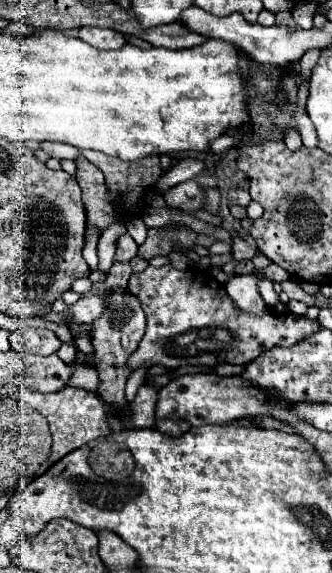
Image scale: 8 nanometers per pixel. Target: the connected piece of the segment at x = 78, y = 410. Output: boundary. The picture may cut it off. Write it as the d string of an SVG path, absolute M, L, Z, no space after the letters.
M67 386L65 390L53 392L53 394L41 394L41 392L27 390L27 396L23 400L29 406L35 406L35 410L39 410L39 414L43 414L49 424L53 446L51 446L51 458L47 460L47 466L53 466L65 454L73 452L75 448L85 446L87 442L99 436L113 434L111 426L107 424L107 412L109 412L107 404L97 396L97 392L89 392L83 388L73 388L73 386Z

